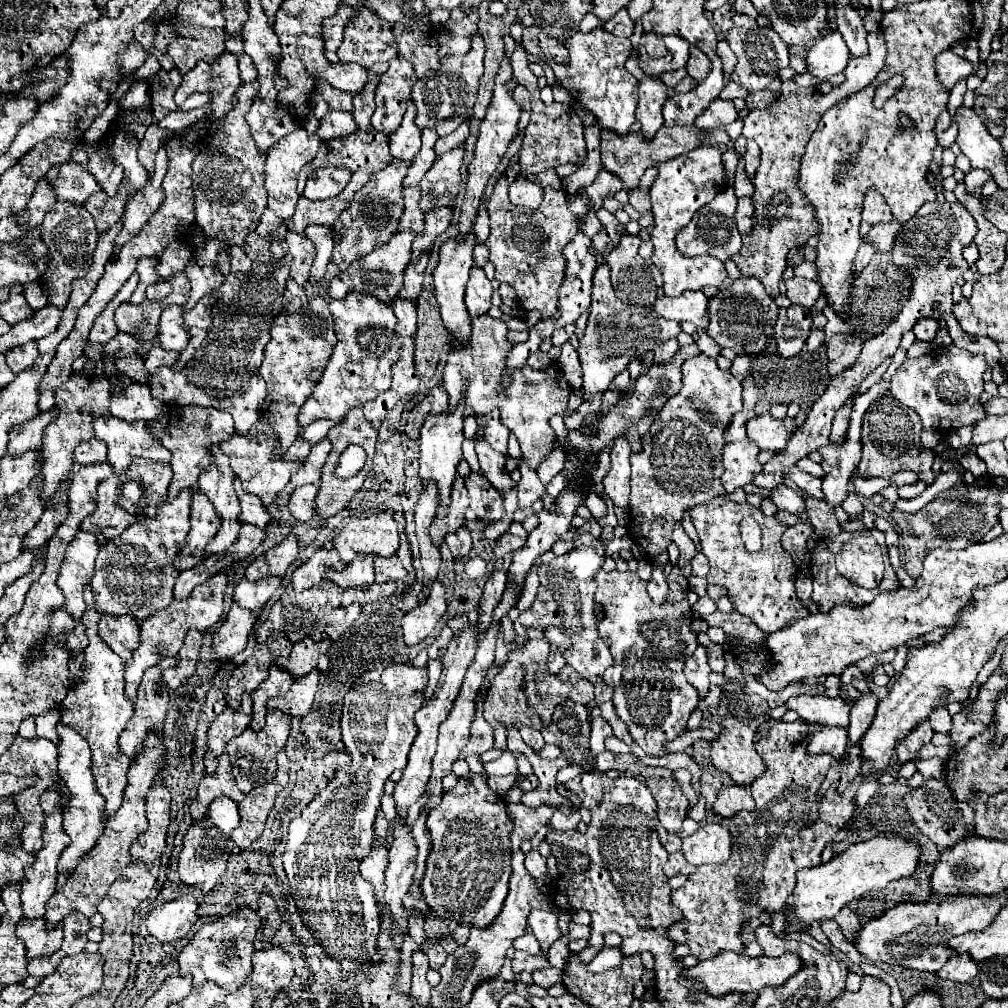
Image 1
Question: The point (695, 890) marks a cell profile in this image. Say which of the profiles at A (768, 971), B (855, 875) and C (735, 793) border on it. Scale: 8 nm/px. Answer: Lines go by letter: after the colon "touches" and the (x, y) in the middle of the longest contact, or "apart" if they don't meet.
A: touches (721, 951)
B: touches (795, 881)
C: touches (747, 810)

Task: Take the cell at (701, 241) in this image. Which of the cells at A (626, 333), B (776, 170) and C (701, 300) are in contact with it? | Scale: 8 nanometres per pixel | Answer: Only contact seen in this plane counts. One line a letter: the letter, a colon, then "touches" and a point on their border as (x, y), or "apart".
A: apart
B: touches (740, 247)
C: apart

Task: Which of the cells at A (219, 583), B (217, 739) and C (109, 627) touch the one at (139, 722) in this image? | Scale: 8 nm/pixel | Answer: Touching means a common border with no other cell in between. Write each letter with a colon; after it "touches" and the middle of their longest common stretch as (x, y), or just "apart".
A: touches (142, 678)
B: apart
C: apart

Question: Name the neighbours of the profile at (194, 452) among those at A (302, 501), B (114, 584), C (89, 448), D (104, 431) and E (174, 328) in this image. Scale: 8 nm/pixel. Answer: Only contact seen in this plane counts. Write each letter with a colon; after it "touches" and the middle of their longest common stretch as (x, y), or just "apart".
A: apart
B: touches (178, 493)
C: apart
D: touches (168, 449)
E: apart

